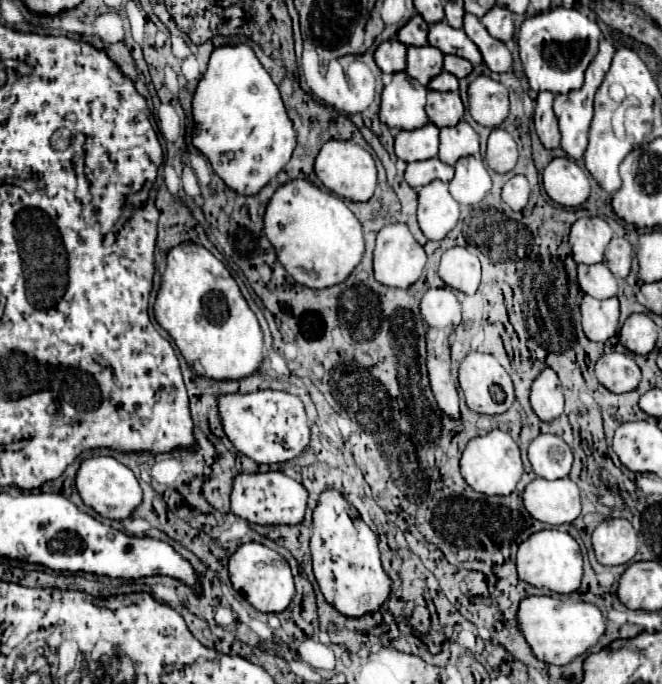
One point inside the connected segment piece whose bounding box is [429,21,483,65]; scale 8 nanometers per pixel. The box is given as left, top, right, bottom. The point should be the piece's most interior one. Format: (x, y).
(441, 35)

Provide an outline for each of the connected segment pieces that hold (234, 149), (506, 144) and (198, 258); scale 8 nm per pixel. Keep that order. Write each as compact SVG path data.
M225 45L213 51L209 67L193 95L193 121L195 131L191 143L209 159L215 175L219 175L225 185L229 185L229 189L245 195L257 195L289 163L297 141L279 89L249 45Z
M493 129L487 141L485 159L497 173L509 173L517 163L517 143L505 129Z
M181 243L169 251L167 269L155 301L155 319L173 337L185 361L191 367L197 367L203 377L217 381L237 381L241 377L257 373L265 357L263 333L259 321L255 313L249 309L245 297L241 295L237 281L231 277L225 265L201 245Z

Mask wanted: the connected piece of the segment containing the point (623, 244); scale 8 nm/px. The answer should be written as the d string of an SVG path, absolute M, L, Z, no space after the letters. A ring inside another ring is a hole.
M613 237L605 249L605 259L603 263L611 269L615 277L625 279L631 269L631 259L633 259L633 249L627 239L623 237Z

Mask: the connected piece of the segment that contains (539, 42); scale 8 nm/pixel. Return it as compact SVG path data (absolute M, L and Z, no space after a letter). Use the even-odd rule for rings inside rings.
M557 7L525 19L519 29L517 43L531 89L537 93L569 93L573 89L581 89L585 69L597 55L599 37L599 25L587 19L577 8Z

